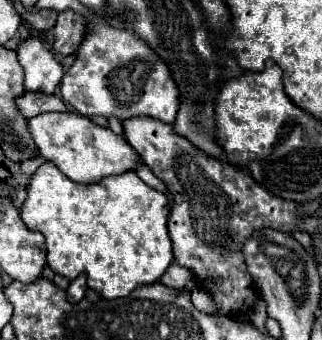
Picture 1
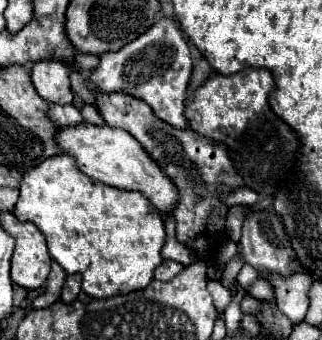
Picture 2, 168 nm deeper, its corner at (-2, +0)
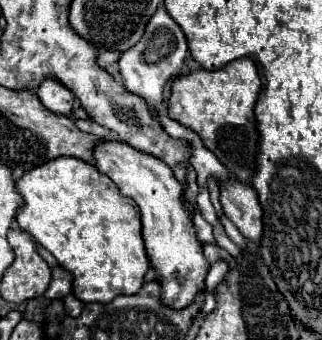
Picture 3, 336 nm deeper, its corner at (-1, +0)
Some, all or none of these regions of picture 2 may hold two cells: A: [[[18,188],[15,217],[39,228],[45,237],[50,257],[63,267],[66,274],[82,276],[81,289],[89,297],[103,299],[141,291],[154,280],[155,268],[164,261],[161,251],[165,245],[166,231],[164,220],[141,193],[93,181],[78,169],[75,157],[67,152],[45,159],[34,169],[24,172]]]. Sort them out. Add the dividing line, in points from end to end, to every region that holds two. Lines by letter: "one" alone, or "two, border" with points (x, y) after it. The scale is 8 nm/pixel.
A: one

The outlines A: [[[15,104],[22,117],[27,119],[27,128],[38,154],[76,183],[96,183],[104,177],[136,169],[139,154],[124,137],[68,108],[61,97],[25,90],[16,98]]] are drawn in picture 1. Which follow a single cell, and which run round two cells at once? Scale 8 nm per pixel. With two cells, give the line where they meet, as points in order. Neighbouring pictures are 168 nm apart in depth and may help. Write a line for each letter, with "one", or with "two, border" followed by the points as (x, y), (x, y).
A: two, border (67, 108), (63, 111), (45, 111), (34, 114), (27, 119)

